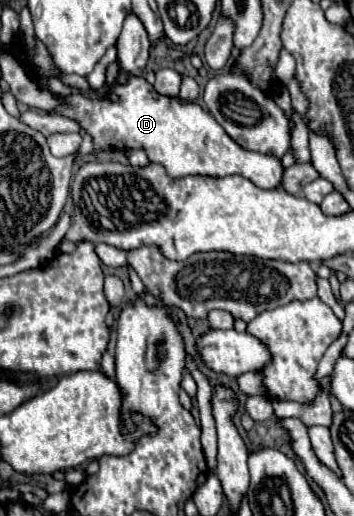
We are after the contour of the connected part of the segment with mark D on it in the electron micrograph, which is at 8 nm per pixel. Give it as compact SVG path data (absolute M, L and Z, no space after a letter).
M110 64L106 72L106 86L120 96L120 102L108 100L88 100L84 96L70 96L66 104L58 106L56 112L78 120L82 130L94 138L94 150L146 150L150 162L158 162L166 168L172 178L184 178L190 174L224 178L232 174L240 174L252 180L258 188L264 190L280 190L280 180L284 174L284 166L278 158L268 154L258 154L240 148L216 120L204 112L194 102L184 102L180 98L170 98L158 94L152 84L148 84L142 76L130 78L124 86L110 86L118 72L118 64Z

